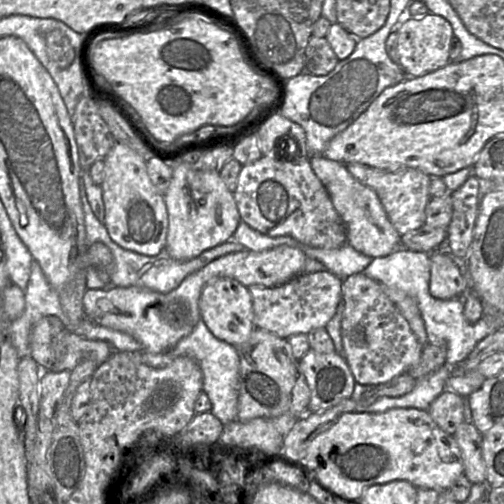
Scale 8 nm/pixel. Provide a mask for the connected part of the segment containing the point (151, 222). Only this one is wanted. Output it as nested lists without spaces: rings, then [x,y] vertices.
[[[115,143],[104,157],[101,183],[105,207],[104,225],[110,238],[123,249],[157,256],[166,247],[168,213],[164,196],[152,184],[147,161],[128,146]]]

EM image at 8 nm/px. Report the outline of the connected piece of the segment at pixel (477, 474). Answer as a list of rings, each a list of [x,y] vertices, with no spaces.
[[[462,422],[454,438],[461,450],[464,475],[472,484],[486,483],[486,467],[482,456],[482,436],[473,423]]]

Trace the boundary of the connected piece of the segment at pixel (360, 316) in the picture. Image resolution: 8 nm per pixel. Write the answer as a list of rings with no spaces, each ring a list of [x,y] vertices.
[[[364,273],[348,276],[342,283],[342,300],[342,356],[357,384],[376,386],[387,383],[418,364],[423,346],[378,281]]]

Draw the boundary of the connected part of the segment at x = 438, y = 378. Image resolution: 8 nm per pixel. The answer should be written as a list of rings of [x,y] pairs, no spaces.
[[[444,364],[439,369],[417,380],[414,389],[401,397],[378,398],[369,406],[358,405],[356,412],[381,413],[393,408],[415,408],[427,410],[432,401],[446,388],[446,381],[452,375],[452,368]]]

